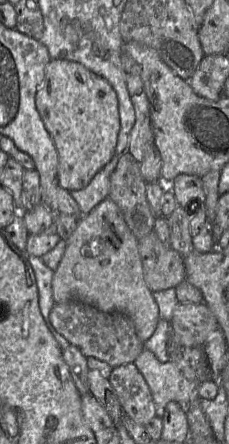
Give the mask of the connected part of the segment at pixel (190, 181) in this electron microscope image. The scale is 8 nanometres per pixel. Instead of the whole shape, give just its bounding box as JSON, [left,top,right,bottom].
[167,174,205,215]

